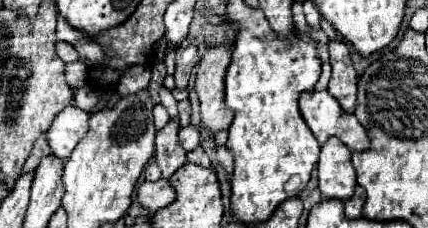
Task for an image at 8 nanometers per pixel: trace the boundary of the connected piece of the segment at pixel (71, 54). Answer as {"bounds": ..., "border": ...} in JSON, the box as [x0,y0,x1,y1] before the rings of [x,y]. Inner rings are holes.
{"bounds":[56,43,80,63],"border":[[[58,43],[56,45],[56,53],[58,53],[58,57],[64,61],[64,63],[72,63],[72,61],[78,61],[80,57],[78,57],[78,51],[72,47],[72,45],[68,45],[68,43]]]}

